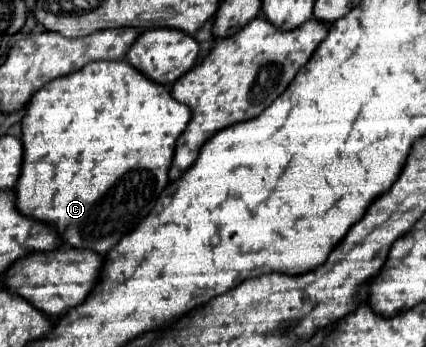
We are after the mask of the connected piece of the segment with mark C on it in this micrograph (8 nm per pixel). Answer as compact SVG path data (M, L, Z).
M126 60L90 62L82 70L60 76L38 90L22 118L24 164L16 192L16 206L22 214L52 222L64 244L106 254L118 238L124 238L150 214L162 190L170 182L168 172L174 146L192 118L192 110L176 102L166 86L150 82Z

